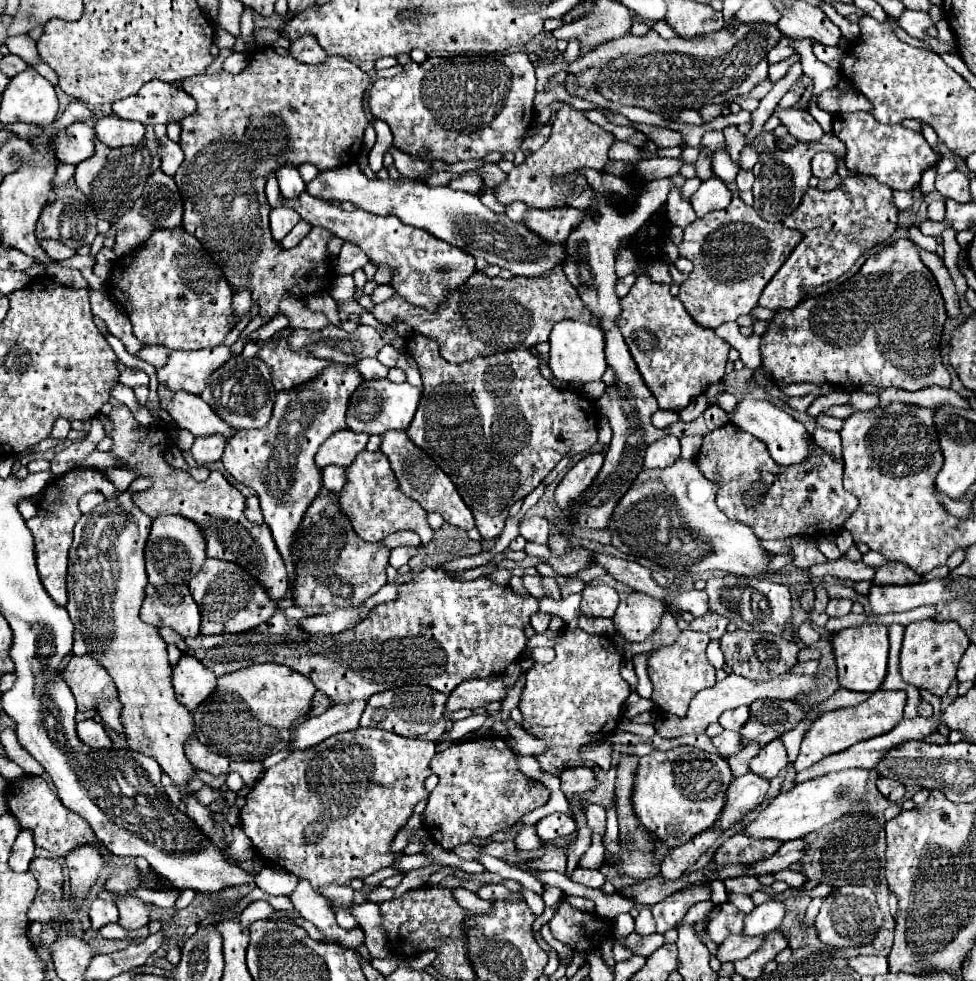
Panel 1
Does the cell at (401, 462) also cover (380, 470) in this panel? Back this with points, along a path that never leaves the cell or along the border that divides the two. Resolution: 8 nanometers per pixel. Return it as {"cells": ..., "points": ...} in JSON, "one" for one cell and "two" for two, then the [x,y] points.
{"cells":"two","points":[[380,450],[387,456],[401,491],[404,491],[405,495],[408,495],[411,499],[415,499],[427,512]]}

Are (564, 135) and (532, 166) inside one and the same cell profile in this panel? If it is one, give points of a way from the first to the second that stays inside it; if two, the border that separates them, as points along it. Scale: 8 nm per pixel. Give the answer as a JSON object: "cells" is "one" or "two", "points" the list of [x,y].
{"cells":"one","points":[[533,167]]}

